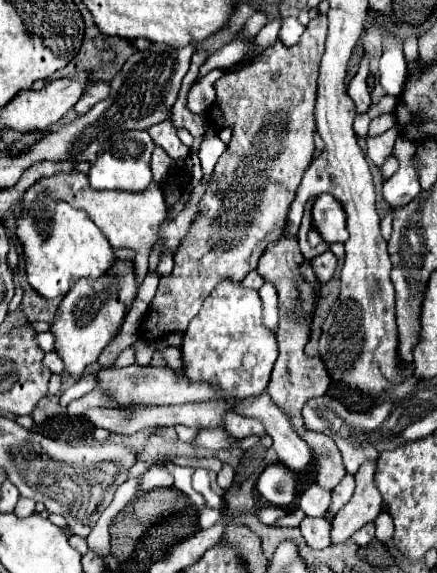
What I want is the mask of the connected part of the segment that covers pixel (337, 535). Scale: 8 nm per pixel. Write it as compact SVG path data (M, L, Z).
M368 461L356 473L356 491L332 521L332 545L352 537L354 531L374 521L382 511L382 497L374 487L376 461Z

